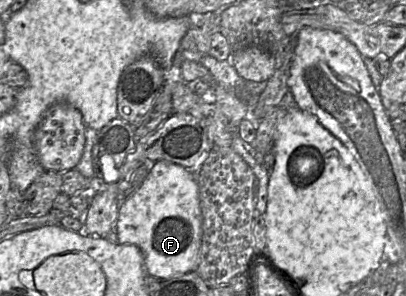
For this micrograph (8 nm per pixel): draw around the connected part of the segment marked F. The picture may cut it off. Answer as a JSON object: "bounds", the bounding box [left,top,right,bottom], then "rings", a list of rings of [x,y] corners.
{"bounds":[115,161,202,280],"rings":[[[156,161],[142,185],[133,195],[121,202],[115,232],[119,244],[135,245],[140,249],[147,275],[166,280],[195,272],[201,248],[202,211],[199,187],[193,172],[178,164]]]}

